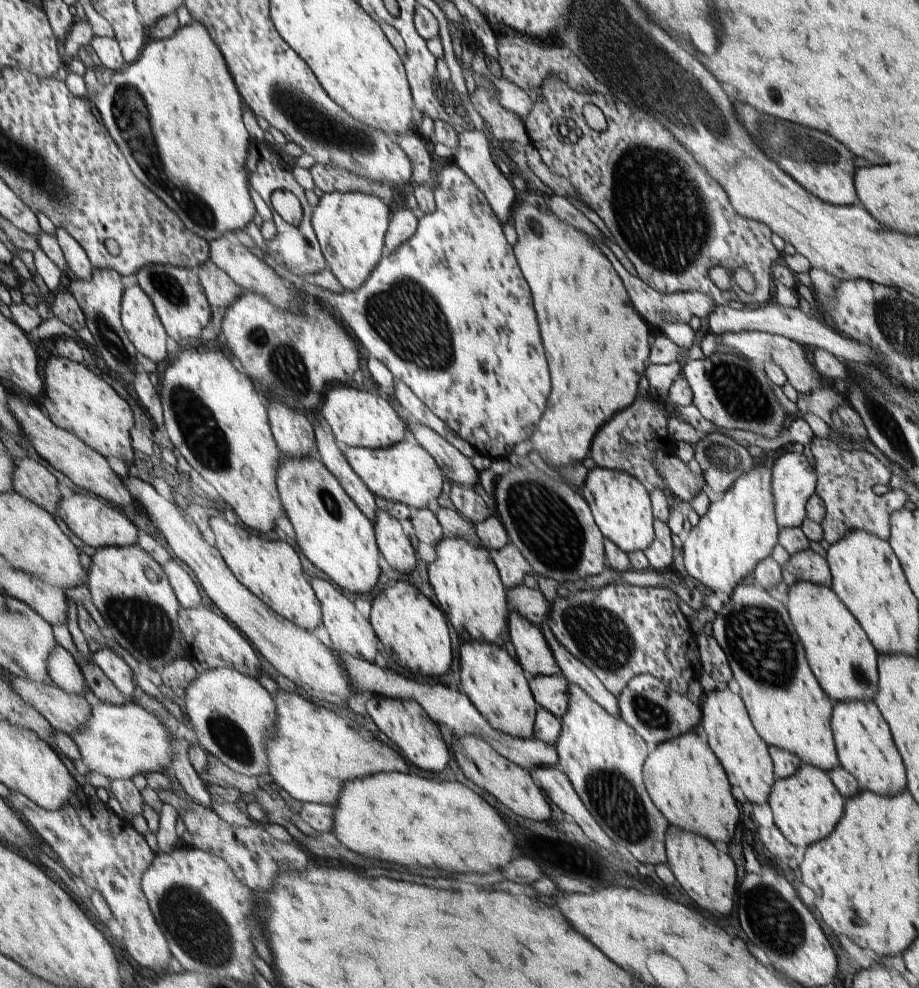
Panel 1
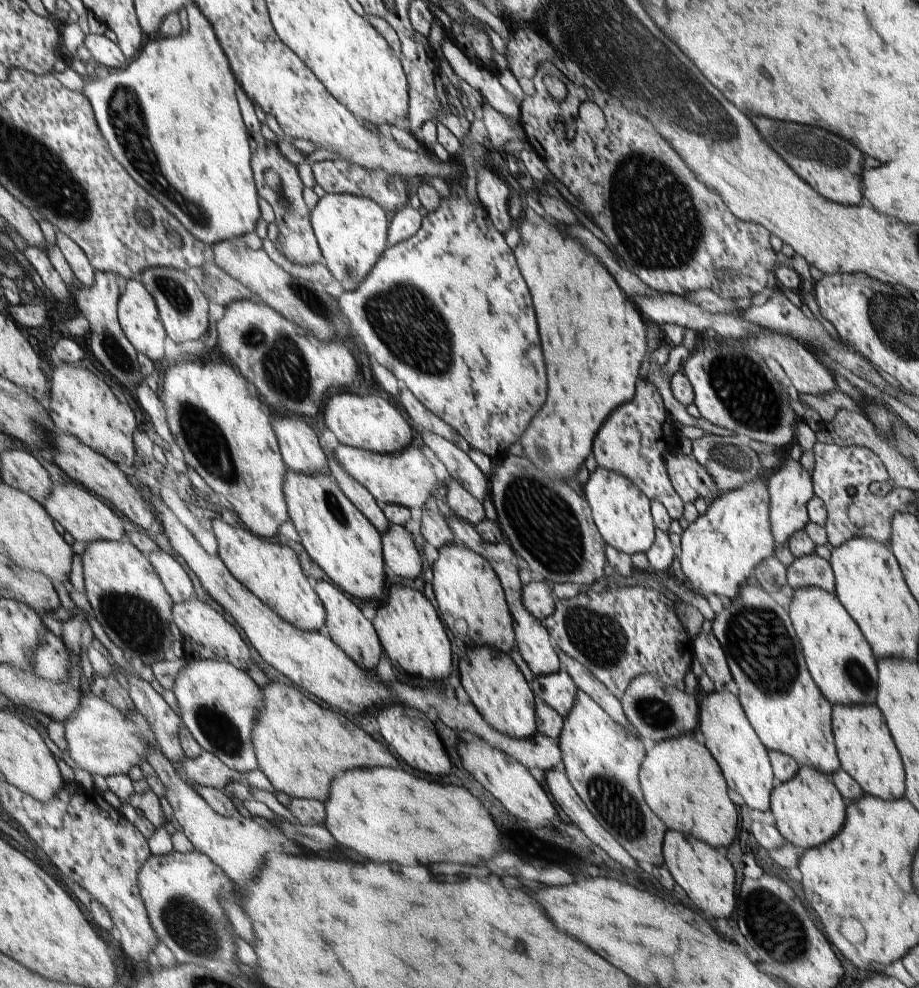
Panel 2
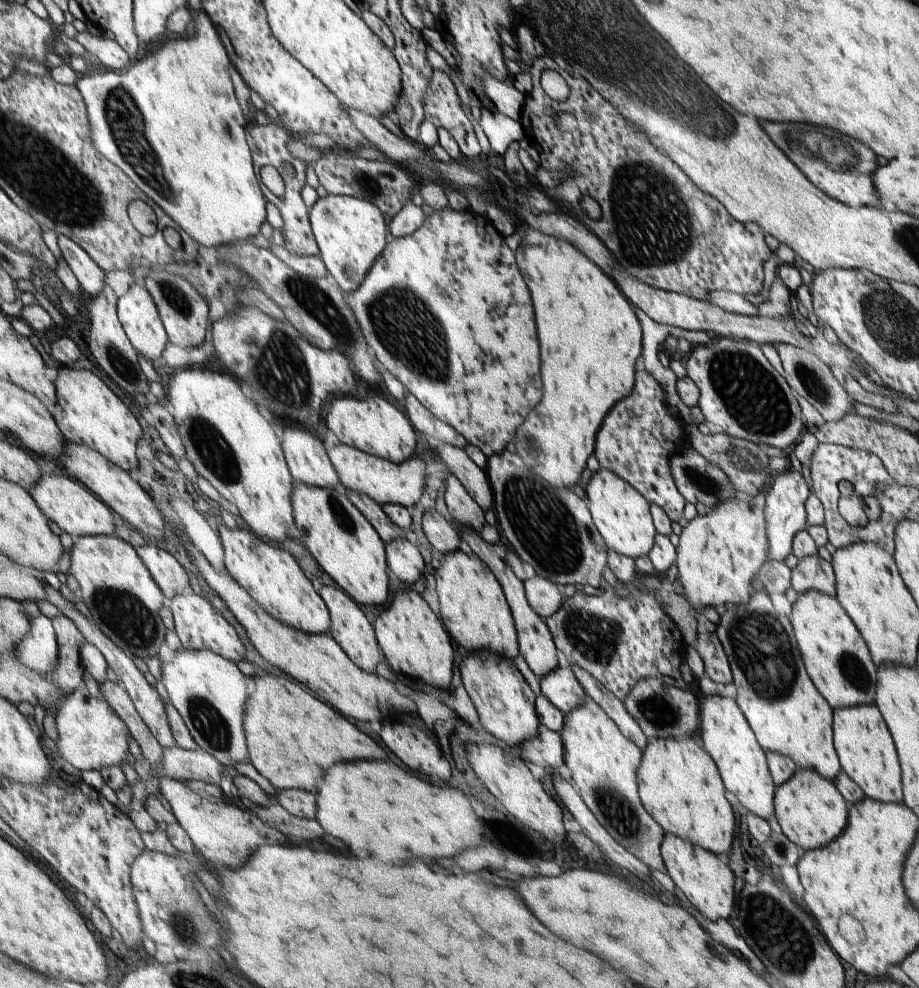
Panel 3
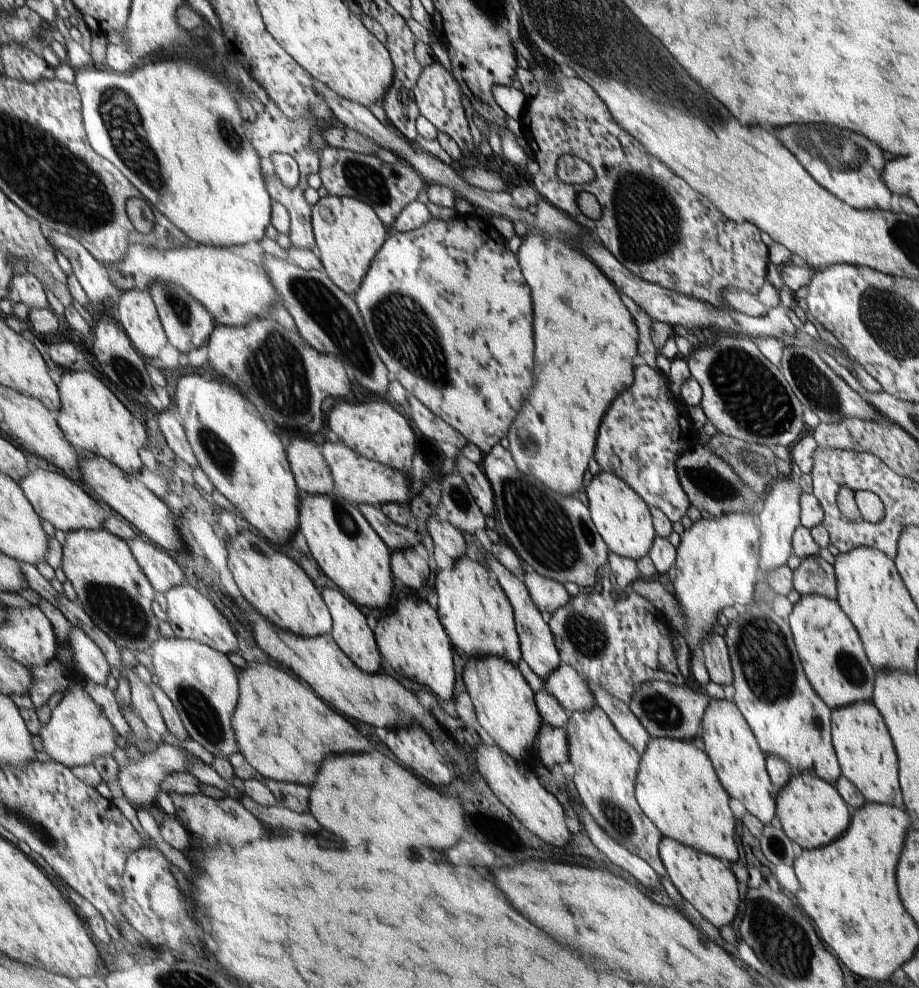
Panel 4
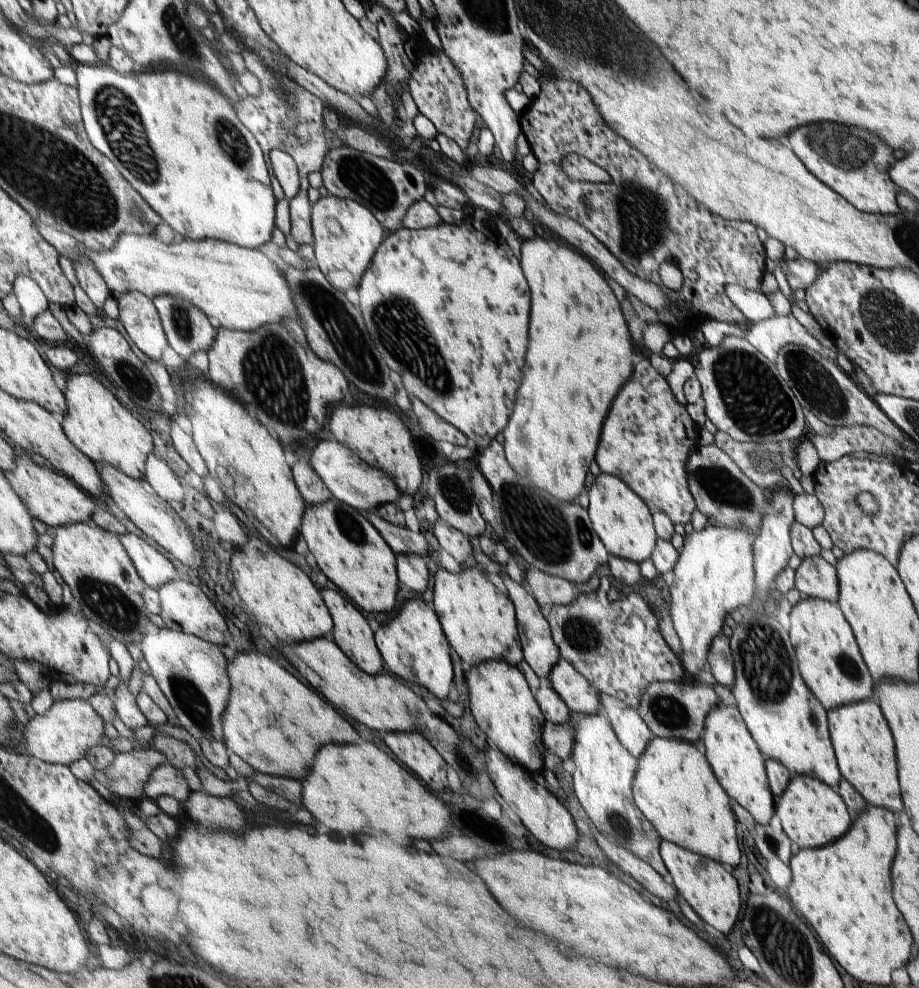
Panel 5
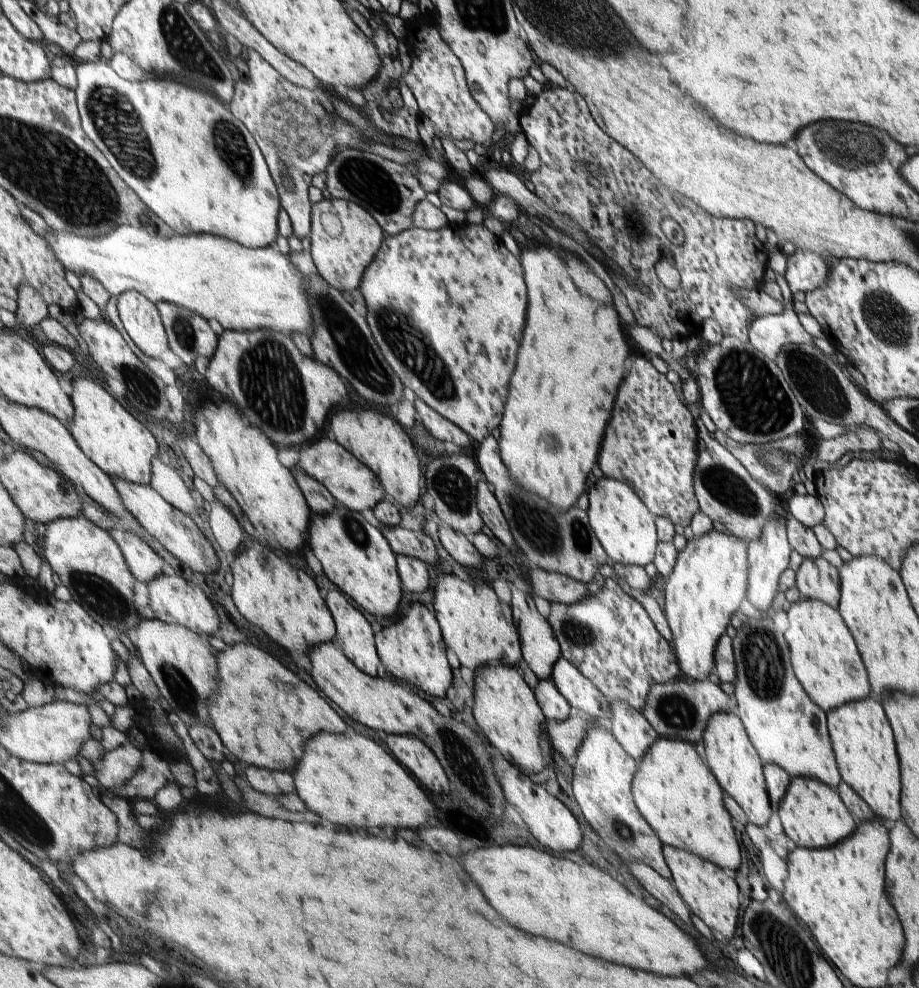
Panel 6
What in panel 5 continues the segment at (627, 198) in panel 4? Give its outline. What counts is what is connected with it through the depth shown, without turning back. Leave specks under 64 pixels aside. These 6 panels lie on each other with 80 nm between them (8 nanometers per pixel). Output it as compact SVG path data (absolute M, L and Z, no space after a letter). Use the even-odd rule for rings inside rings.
M546 74L540 75L539 82L541 86L540 93L536 98L531 100L529 106L524 109L524 112L520 112L517 116L521 131L528 139L531 152L537 158L539 164L538 168L533 173L534 188L536 188L536 190L538 190L538 192L542 195L542 198L544 198L544 200L549 204L549 208L552 211L554 211L557 215L568 216L572 220L579 222L582 226L584 226L584 228L586 228L586 230L589 230L594 236L596 236L596 238L598 238L598 240L600 240L606 248L608 248L608 250L624 265L626 270L629 270L632 274L639 276L641 279L655 282L658 286L660 286L660 288L662 288L664 294L667 294L668 298L671 300L671 306L668 309L663 309L662 311L656 313L655 310L652 310L647 304L644 304L644 302L638 300L635 296L627 293L636 314L638 314L638 316L642 318L646 324L651 322L661 322L665 326L676 326L676 328L678 328L678 320L682 318L682 314L684 314L684 316L692 315L692 318L694 318L694 311L696 311L700 316L702 316L702 319L713 318L722 321L723 323L738 325L742 328L742 330L747 330L747 318L744 317L742 312L736 307L730 298L728 298L725 286L729 284L740 285L744 288L750 289L751 291L758 291L760 289L762 278L767 270L767 266L765 265L767 256L763 243L760 239L758 239L756 227L748 221L729 221L725 218L719 217L718 215L712 214L710 210L706 209L704 204L700 204L700 202L698 202L698 200L696 200L696 198L694 198L694 196L692 196L686 188L680 184L674 184L673 180L666 173L663 173L653 162L650 162L649 158L646 158L638 149L634 148L625 138L622 138L618 133L614 133L610 130L610 128L606 127L602 115L600 114L598 107L595 105L593 98L579 82L572 79L566 80L560 76L553 77L552 75ZM572 152L580 154L580 156L586 156L590 162L593 162L598 166L602 166L602 168L610 174L610 178L612 178L612 180L608 183L602 182L602 184L600 184L600 182L577 182L568 178L568 176L562 171L560 162L564 156ZM664 262L674 262L674 264L681 270L684 278L684 286L680 290L673 291L672 289L666 288L662 284L658 269Z

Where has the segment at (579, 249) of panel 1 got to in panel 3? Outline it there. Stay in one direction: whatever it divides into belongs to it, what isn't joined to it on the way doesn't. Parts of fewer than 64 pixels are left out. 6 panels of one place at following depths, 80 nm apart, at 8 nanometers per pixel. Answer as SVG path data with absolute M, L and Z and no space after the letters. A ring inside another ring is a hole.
M529 228L527 236L522 239L522 242L516 249L516 260L518 260L518 268L530 288L532 294L532 302L534 302L534 312L536 312L536 326L538 326L538 340L540 340L540 358L542 358L542 382L544 382L544 398L542 402L532 409L528 414L526 420L518 427L513 443L516 446L518 456L536 473L542 477L546 482L549 482L553 487L558 488L569 487L573 488L576 484L580 484L582 471L586 468L586 460L594 454L595 438L597 432L602 426L603 420L608 414L608 410L622 398L626 398L635 385L635 374L637 373L634 365L638 356L643 351L643 330L638 316L632 310L633 305L631 302L624 298L616 286L594 262L592 262L581 250L572 246L566 239L556 238L547 234L542 234L534 228Z

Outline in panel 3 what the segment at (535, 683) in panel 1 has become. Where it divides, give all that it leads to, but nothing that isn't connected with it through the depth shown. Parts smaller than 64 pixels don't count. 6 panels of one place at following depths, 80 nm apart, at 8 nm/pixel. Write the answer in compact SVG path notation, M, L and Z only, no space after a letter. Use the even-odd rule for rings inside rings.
M562 663L553 673L539 679L540 690L562 714L568 716L586 696L573 670Z

